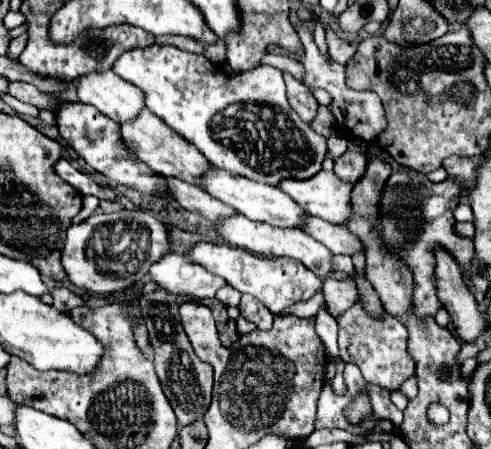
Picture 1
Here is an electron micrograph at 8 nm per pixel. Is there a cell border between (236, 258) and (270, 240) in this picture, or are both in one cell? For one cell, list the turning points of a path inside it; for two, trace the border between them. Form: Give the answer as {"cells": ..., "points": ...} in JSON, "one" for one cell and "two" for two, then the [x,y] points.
{"cells":"two","points":[[221,242],[242,248],[255,256],[293,258],[293,260],[304,264],[316,277],[322,280]]}

